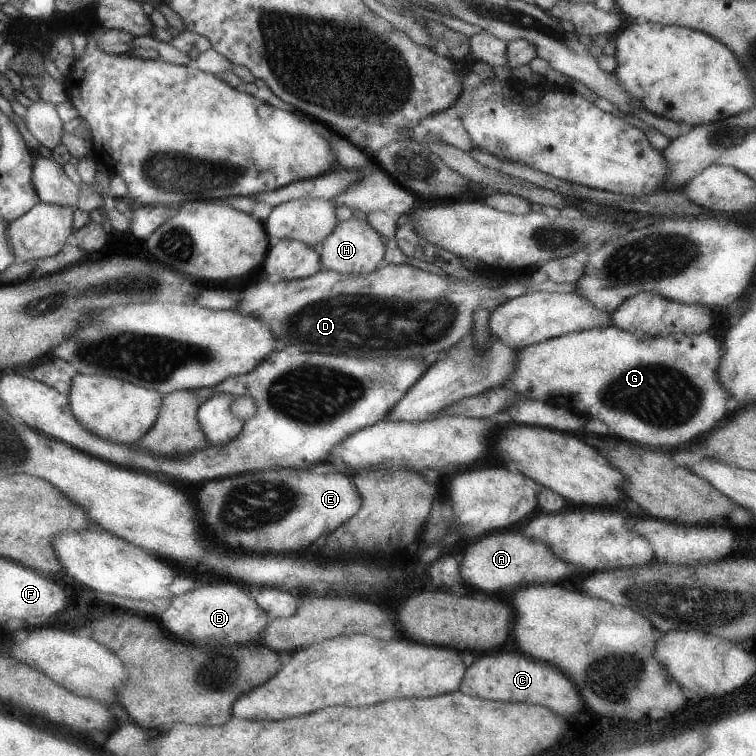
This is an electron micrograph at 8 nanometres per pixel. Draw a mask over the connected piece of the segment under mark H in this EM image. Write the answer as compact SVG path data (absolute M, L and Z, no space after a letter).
M351 217L333 228L333 232L317 247L321 264L328 271L339 274L369 274L382 265L385 245L381 242L381 235L377 234L365 219Z

